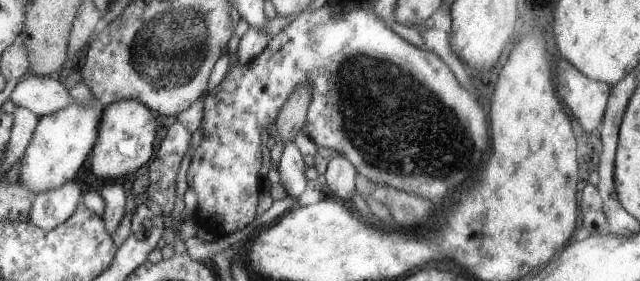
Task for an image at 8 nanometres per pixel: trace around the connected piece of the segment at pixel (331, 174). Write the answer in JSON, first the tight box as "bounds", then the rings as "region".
{"bounds":[324,154,355,203],"region":[[[337,154],[328,160],[324,172],[325,192],[331,192],[335,197],[341,198],[346,203],[351,203],[351,195],[355,190],[354,166],[342,155]]]}

